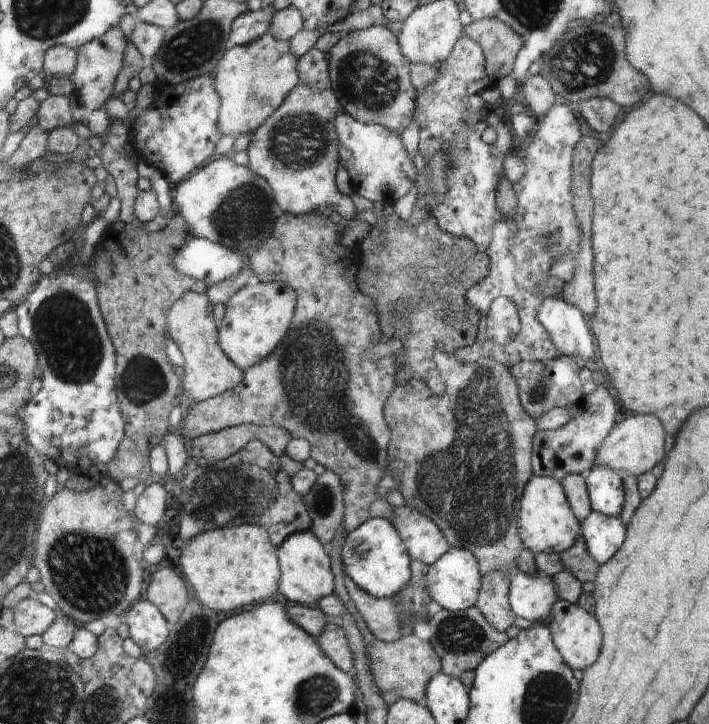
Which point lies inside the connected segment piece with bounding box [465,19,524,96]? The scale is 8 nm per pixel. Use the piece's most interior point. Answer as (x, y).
(500, 45)

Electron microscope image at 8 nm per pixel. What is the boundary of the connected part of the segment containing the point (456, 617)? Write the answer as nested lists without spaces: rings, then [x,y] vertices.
[[[476,605],[461,612],[440,610],[429,623],[434,632],[430,642],[441,658],[442,672],[455,678],[460,678],[464,672],[475,670],[488,654],[509,640],[508,634],[494,630],[486,622],[486,618],[480,614]]]

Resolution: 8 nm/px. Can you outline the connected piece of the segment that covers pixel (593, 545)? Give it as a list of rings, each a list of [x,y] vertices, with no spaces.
[[[593,511],[580,524],[580,538],[586,544],[586,552],[598,566],[616,556],[626,538],[627,525],[620,515],[610,517]]]

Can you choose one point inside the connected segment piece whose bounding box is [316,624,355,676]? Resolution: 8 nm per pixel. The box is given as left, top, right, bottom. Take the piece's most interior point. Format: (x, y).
(332, 639)

